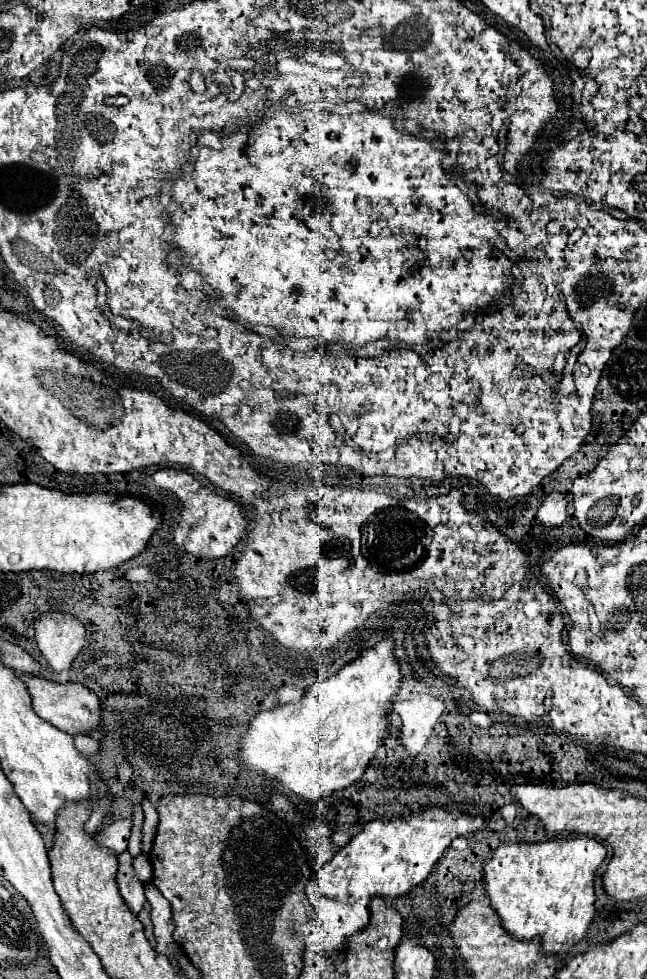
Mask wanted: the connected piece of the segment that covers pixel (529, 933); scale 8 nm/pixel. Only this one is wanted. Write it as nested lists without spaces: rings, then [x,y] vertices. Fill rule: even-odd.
[[[590,836],[506,844],[484,862],[484,888],[508,934],[522,940],[542,936],[546,954],[568,954],[596,916],[594,874],[606,854],[604,844]]]

